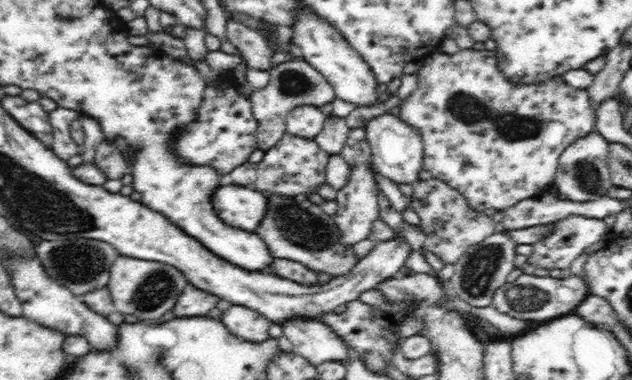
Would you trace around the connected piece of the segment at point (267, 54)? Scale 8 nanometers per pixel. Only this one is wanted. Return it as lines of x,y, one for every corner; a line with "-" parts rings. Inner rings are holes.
229,19
226,23
228,40
238,48
246,58
246,64
254,70
267,70
272,68
273,50
259,30
252,30
236,19

